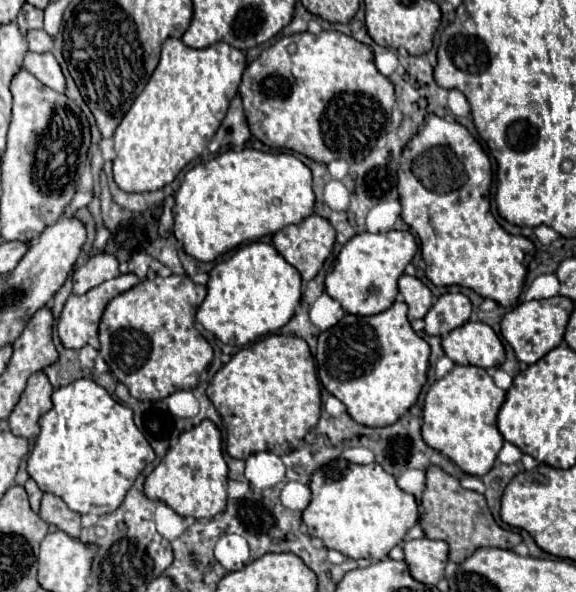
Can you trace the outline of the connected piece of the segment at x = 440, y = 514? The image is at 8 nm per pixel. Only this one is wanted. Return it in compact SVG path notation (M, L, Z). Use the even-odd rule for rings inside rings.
M431 466L427 468L427 486L421 496L423 516L419 520L423 532L431 540L443 540L449 544L449 560L461 564L467 556L471 556L477 548L495 546L495 548L515 548L521 542L519 532L503 530L493 520L485 496L479 492L465 490L457 478L445 474L441 468Z

